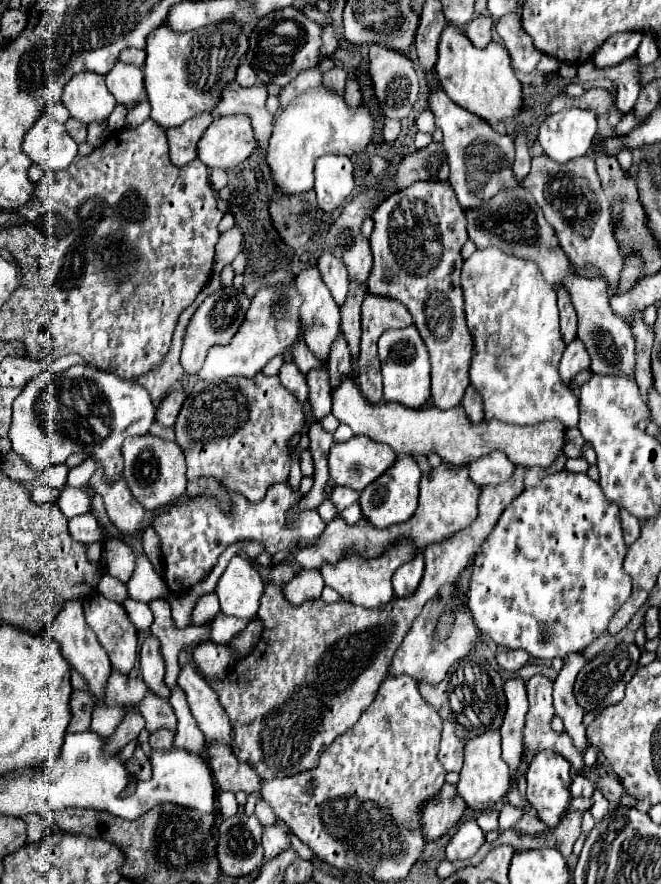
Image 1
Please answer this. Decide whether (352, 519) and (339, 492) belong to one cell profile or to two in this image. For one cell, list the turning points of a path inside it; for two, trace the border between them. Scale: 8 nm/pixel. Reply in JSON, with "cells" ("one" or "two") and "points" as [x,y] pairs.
{"cells":"two","points":[[339,512],[343,511],[346,507],[349,507],[350,505],[353,505],[354,503],[358,502]]}

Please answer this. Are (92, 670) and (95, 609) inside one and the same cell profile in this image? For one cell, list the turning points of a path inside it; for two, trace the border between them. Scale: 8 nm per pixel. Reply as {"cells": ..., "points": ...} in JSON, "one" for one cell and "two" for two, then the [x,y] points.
{"cells":"two","points":[[83,600],[86,621],[95,631],[98,641],[106,650],[113,668]]}

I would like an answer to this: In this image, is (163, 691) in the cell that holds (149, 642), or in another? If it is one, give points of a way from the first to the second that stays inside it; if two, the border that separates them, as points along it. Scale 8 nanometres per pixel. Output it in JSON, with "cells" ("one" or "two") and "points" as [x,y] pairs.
{"cells":"one","points":[[155,654],[152,682]]}

